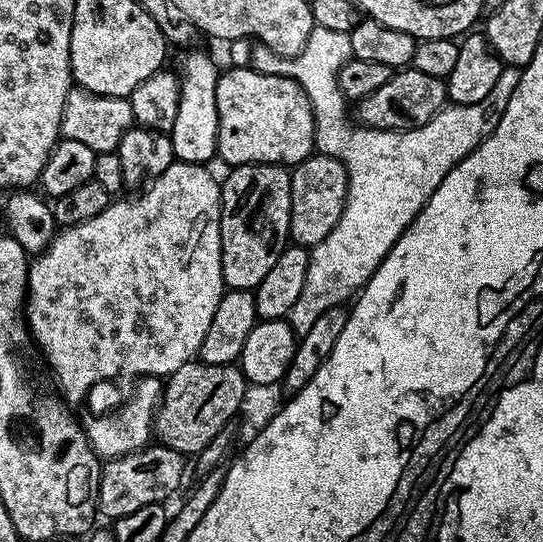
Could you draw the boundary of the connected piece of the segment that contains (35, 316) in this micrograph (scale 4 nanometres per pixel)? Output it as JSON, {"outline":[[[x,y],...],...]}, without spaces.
{"outline":[[[175,160],[162,175],[158,175],[143,190],[141,197],[133,201],[113,200],[94,219],[86,219],[77,225],[61,228],[45,247],[43,252],[31,258],[28,267],[28,291],[26,294],[26,324],[28,332],[37,350],[44,352],[56,381],[60,384],[59,392],[69,406],[76,404],[91,391],[92,385],[99,381],[112,381],[115,377],[159,377],[167,379],[178,367],[193,360],[202,347],[202,339],[206,339],[206,331],[210,331],[210,319],[214,319],[214,311],[218,311],[218,303],[224,297],[226,286],[222,275],[222,247],[220,246],[220,187],[214,174],[208,170],[207,164],[195,165]]]}

